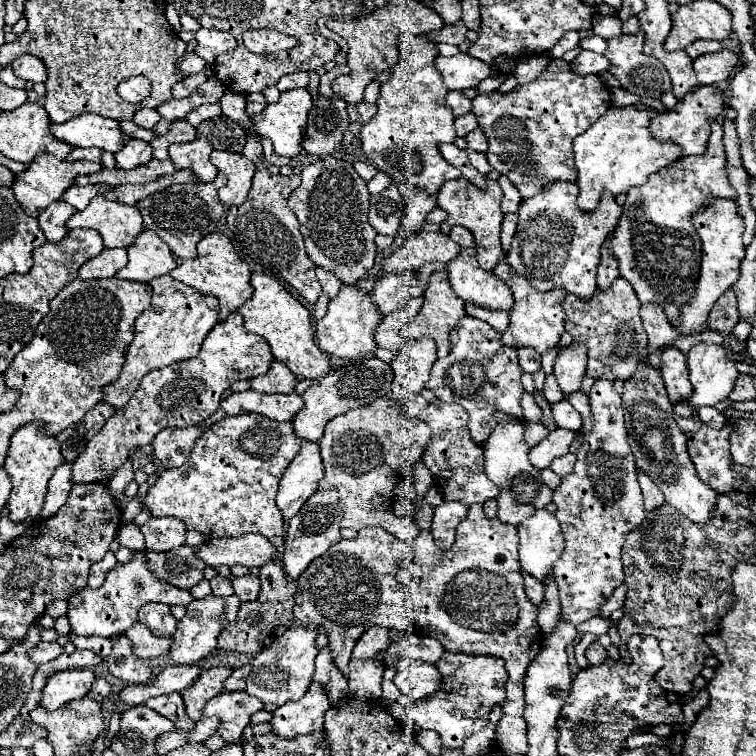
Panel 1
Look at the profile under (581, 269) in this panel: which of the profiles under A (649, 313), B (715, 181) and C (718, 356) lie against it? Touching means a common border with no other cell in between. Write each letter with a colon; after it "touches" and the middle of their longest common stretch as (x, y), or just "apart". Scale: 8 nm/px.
A: apart
B: touches (618, 221)
C: apart

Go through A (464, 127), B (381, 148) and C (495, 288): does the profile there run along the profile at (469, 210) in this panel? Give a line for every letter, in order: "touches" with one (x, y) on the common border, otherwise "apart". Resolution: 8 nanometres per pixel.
A: apart
B: touches (446, 181)
C: touches (475, 245)

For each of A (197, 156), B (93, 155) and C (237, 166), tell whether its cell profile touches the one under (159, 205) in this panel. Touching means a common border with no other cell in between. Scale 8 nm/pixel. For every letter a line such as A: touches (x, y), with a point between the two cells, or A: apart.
A: touches (208, 181)
B: apart
C: touches (220, 187)

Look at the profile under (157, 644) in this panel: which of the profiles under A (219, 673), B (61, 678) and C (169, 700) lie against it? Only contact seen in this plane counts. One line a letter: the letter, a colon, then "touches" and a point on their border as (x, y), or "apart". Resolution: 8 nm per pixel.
A: apart
B: apart
C: apart

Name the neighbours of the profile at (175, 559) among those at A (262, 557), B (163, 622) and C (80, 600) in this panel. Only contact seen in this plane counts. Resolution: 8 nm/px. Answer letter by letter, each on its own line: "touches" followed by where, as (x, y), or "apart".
A: touches (199, 558)
B: apart
C: touches (159, 579)

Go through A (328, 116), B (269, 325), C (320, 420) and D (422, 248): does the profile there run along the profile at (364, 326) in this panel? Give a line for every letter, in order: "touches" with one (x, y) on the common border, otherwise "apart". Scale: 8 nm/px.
A: apart
B: touches (317, 342)
C: touches (361, 358)
D: apart

